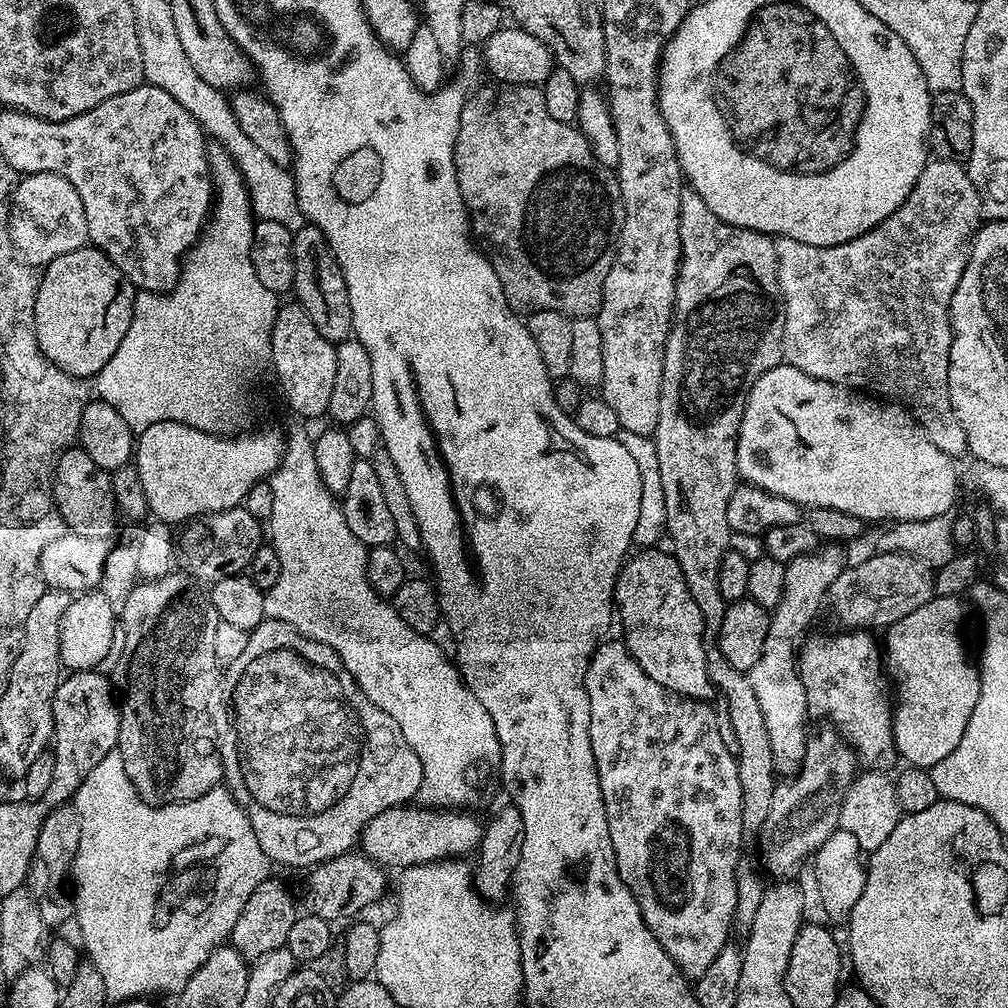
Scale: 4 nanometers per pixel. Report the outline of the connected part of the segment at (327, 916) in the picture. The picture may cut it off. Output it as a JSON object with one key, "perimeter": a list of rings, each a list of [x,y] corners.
{"perimeter":[[[356,850],[324,860],[307,873],[308,885],[304,888],[304,896],[308,899],[307,911],[329,922],[351,921],[356,918],[351,916],[358,915],[363,908],[368,908],[383,898],[384,887],[388,884],[384,875],[386,872],[381,865],[375,864],[369,856]]]}

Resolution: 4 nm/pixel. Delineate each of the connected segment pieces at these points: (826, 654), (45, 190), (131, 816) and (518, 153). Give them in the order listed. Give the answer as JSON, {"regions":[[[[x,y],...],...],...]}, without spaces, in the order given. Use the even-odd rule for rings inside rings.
{"regions":[[[[840,630],[837,636],[812,636],[803,641],[798,652],[800,681],[806,686],[806,702],[813,717],[825,716],[827,723],[847,740],[856,759],[865,769],[888,770],[898,760],[894,742],[892,713],[894,700],[890,695],[890,680],[882,663],[882,648],[868,630]]],[[[58,174],[25,175],[10,193],[8,233],[12,246],[24,263],[43,266],[70,250],[78,250],[89,243],[86,230],[86,210],[78,190]]],[[[114,750],[86,774],[86,782],[78,786],[74,797],[74,807],[80,819],[80,837],[78,850],[72,863],[71,883],[76,883],[76,924],[80,927],[80,936],[84,939],[83,951],[87,959],[102,974],[102,982],[106,982],[106,994],[109,1001],[135,1000],[152,998],[155,992],[172,992],[178,994],[186,986],[186,982],[200,969],[202,962],[210,958],[210,954],[229,939],[234,930],[234,922],[238,922],[238,914],[242,914],[242,906],[250,902],[250,894],[258,890],[263,880],[269,879],[270,861],[267,854],[258,846],[258,838],[254,838],[254,826],[250,826],[250,818],[238,806],[227,787],[217,786],[193,800],[185,800],[183,804],[165,804],[157,806],[147,804],[134,790],[130,778],[126,778],[126,768],[121,762],[121,754]]],[[[502,84],[491,85],[493,88],[481,86],[469,95],[464,103],[462,118],[456,135],[454,146],[454,166],[458,178],[458,190],[462,194],[464,208],[468,212],[470,231],[484,257],[494,266],[494,274],[498,274],[498,282],[502,282],[502,294],[506,294],[506,302],[518,314],[531,314],[538,310],[554,310],[563,312],[569,318],[588,318],[600,307],[602,290],[606,282],[606,274],[610,274],[613,253],[609,251],[620,235],[620,221],[624,218],[624,208],[620,204],[620,183],[613,169],[602,166],[598,158],[590,150],[590,142],[581,134],[579,128],[566,122],[558,122],[558,118],[546,111],[546,98],[543,91],[535,84]]]]}

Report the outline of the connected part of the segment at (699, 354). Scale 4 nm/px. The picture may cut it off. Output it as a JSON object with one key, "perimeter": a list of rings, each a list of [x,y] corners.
{"perimeter":[[[684,190],[680,193],[680,273],[676,279],[676,305],[672,311],[672,329],[666,342],[664,351],[664,369],[662,370],[662,386],[660,387],[660,413],[654,433],[654,441],[657,448],[658,469],[662,478],[662,491],[665,494],[666,522],[667,528],[666,540],[672,543],[670,551],[676,557],[678,566],[682,570],[682,578],[686,578],[686,586],[690,590],[690,598],[694,598],[694,603],[698,606],[704,619],[704,649],[706,650],[706,670],[708,671],[708,681],[711,682],[713,689],[724,699],[723,715],[730,718],[731,727],[734,729],[735,740],[738,741],[737,750],[734,753],[736,765],[738,766],[738,783],[742,785],[742,826],[744,827],[745,837],[752,838],[757,835],[766,820],[766,814],[770,812],[770,801],[774,798],[776,789],[777,771],[774,766],[774,754],[770,751],[770,738],[766,735],[766,722],[762,719],[762,710],[758,707],[758,698],[754,694],[754,686],[750,686],[750,680],[747,672],[739,672],[730,662],[726,662],[726,657],[722,650],[716,647],[716,639],[722,630],[722,618],[726,601],[722,598],[722,589],[718,586],[718,574],[722,566],[722,558],[730,551],[728,544],[734,539],[732,527],[726,522],[726,506],[730,506],[730,494],[738,487],[738,473],[736,463],[738,462],[738,434],[742,426],[742,418],[746,410],[746,402],[752,387],[770,370],[777,368],[784,360],[784,351],[782,350],[782,330],[784,329],[784,301],[780,298],[780,287],[778,286],[778,258],[776,257],[776,242],[773,237],[762,233],[755,232],[749,228],[739,228],[733,224],[722,222],[702,198],[691,190]]]}

